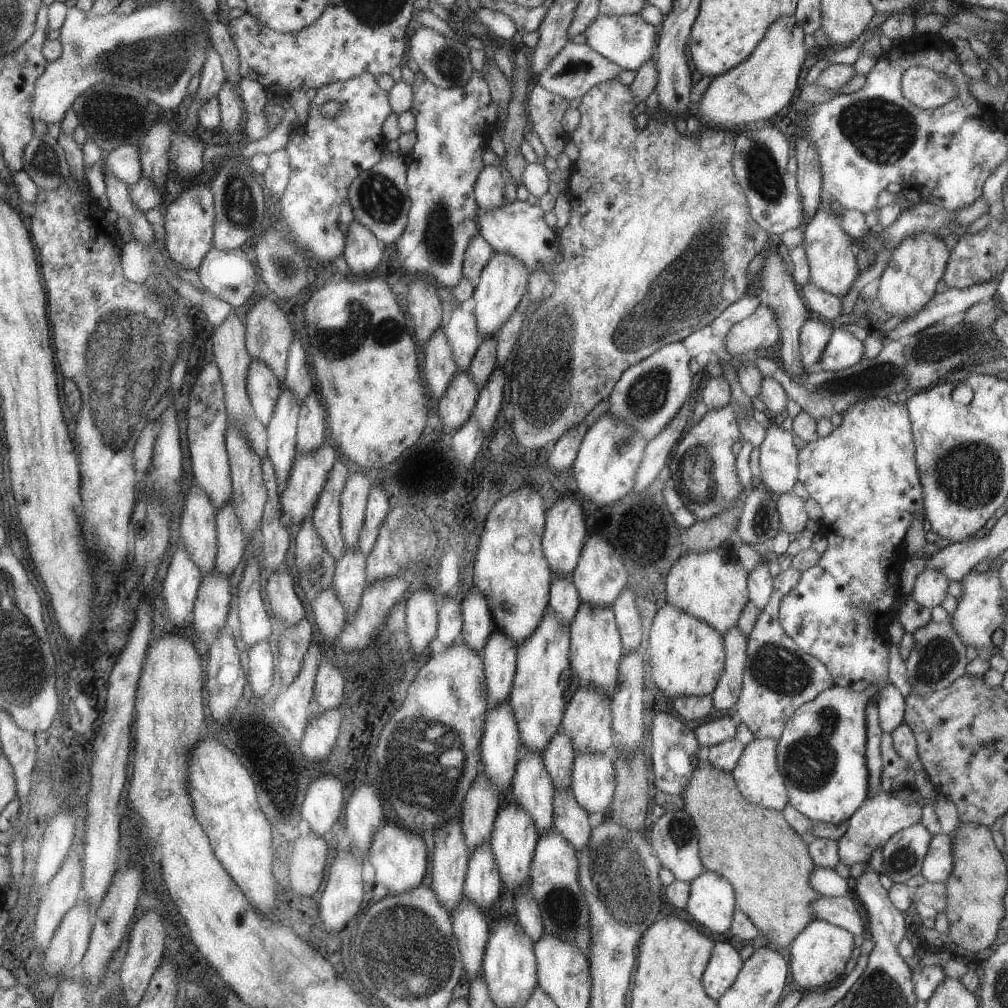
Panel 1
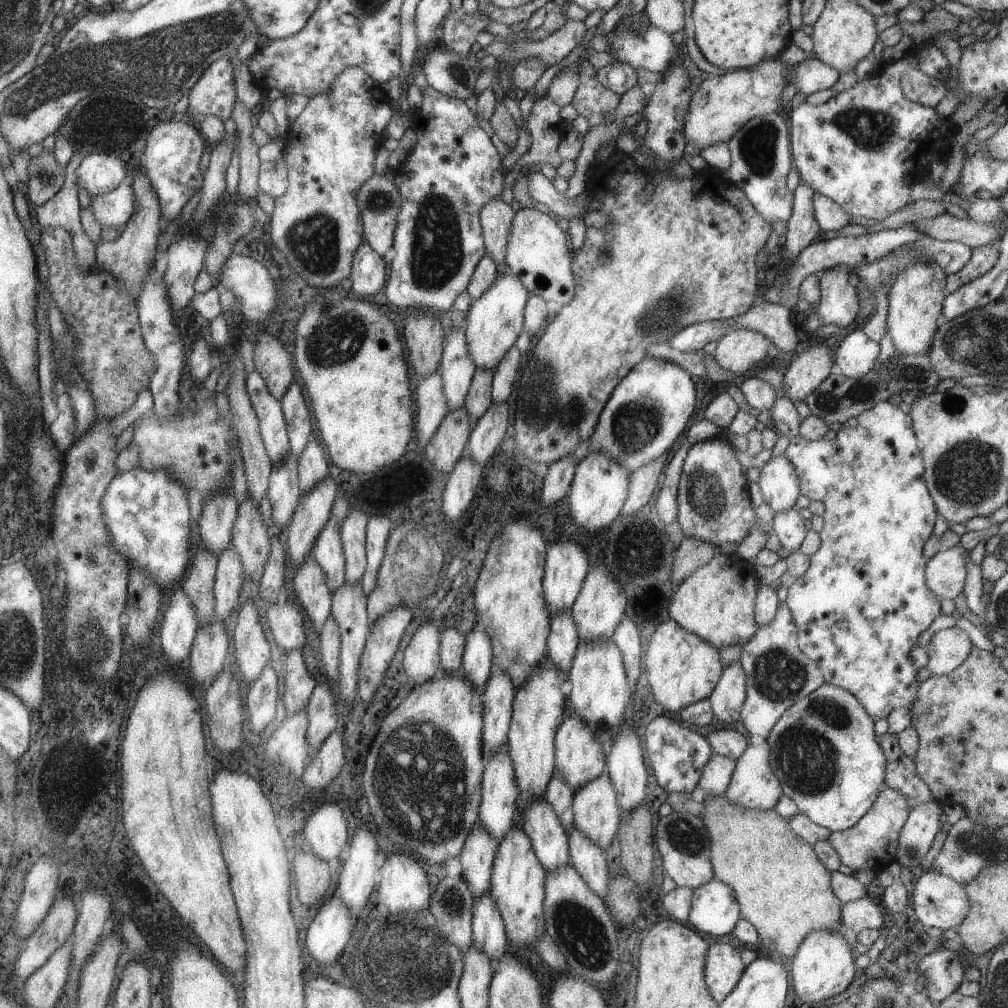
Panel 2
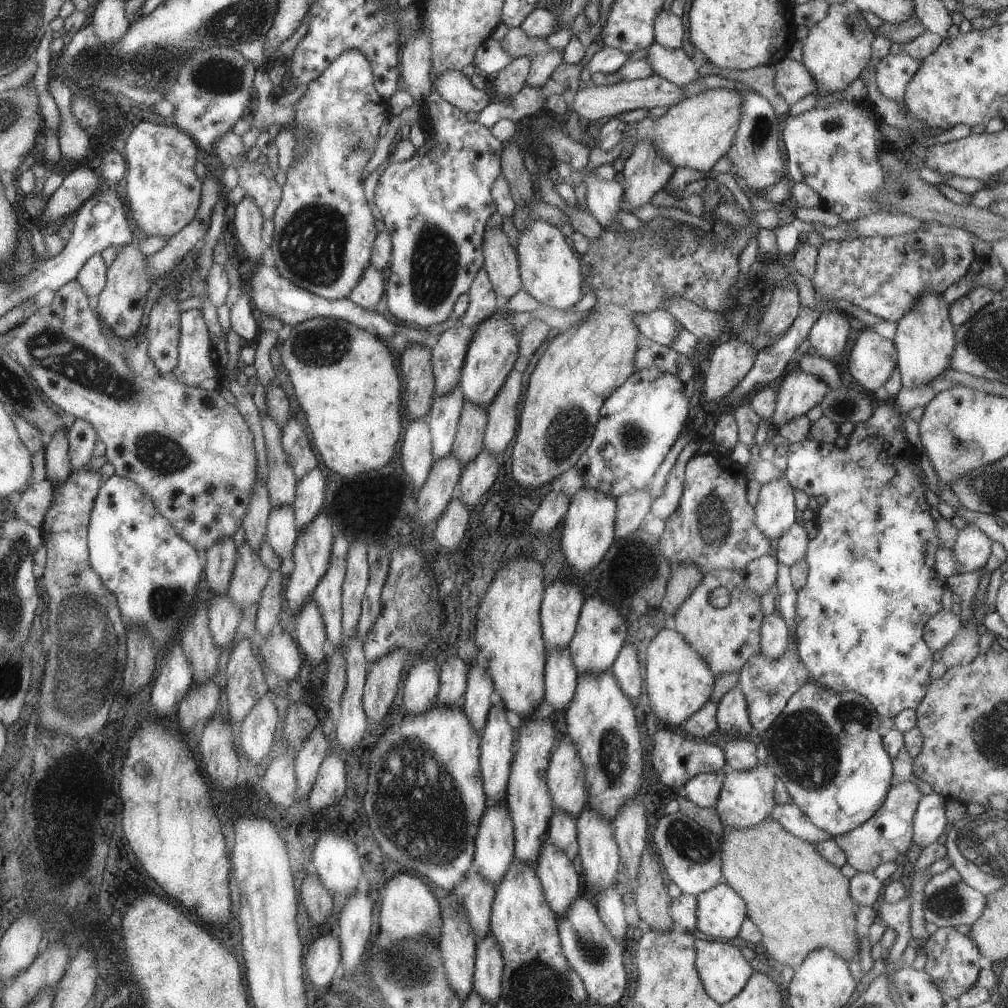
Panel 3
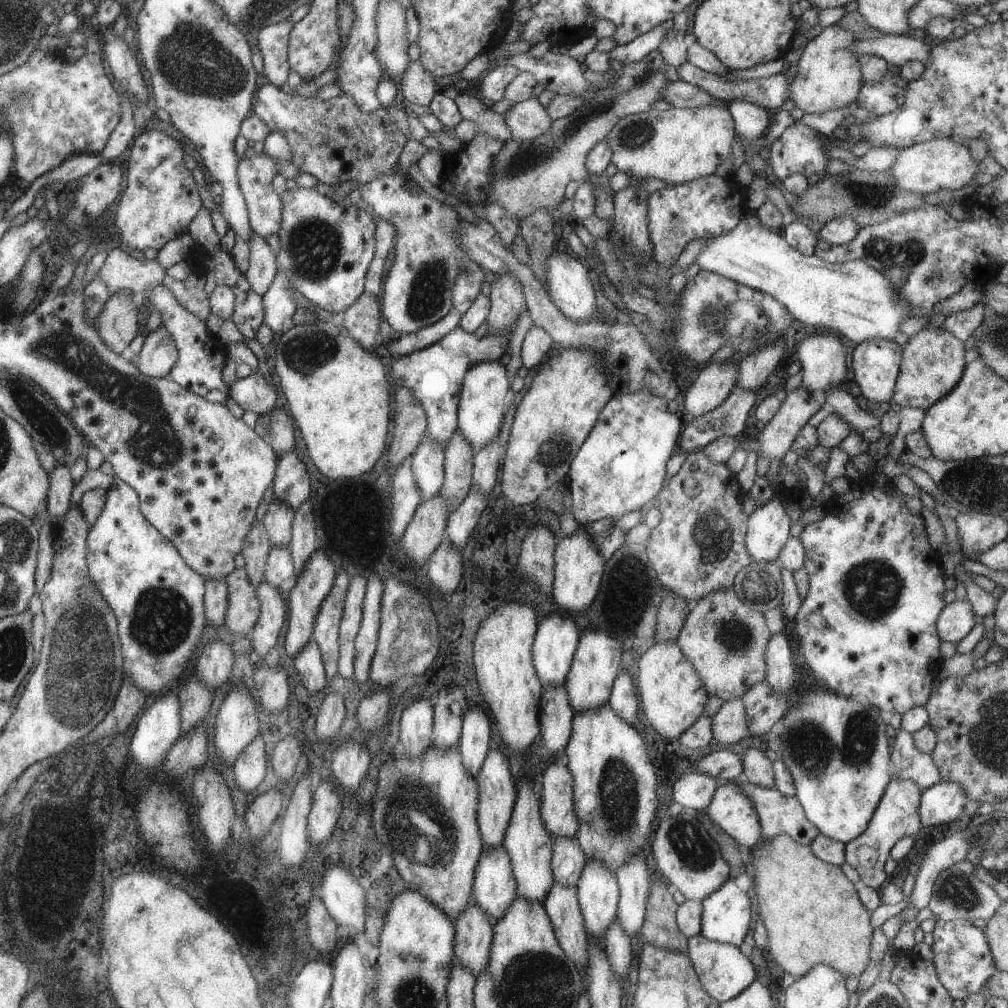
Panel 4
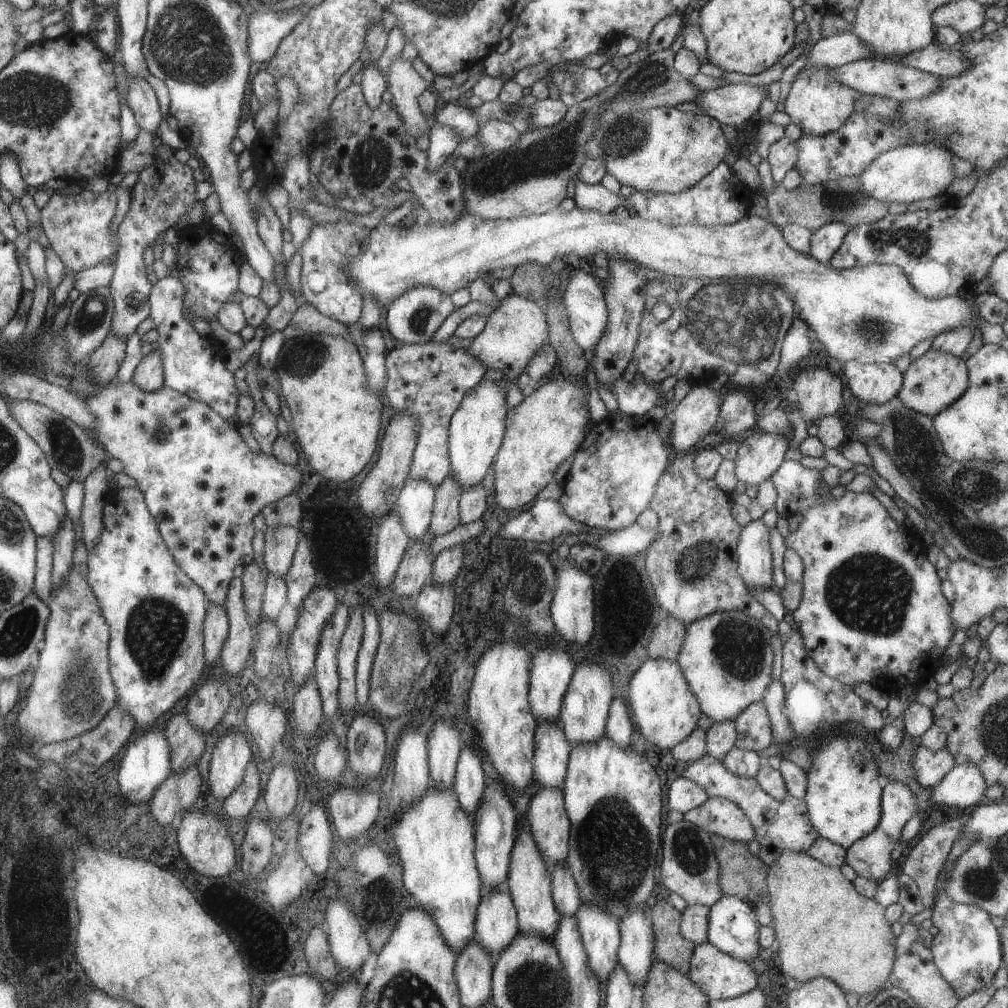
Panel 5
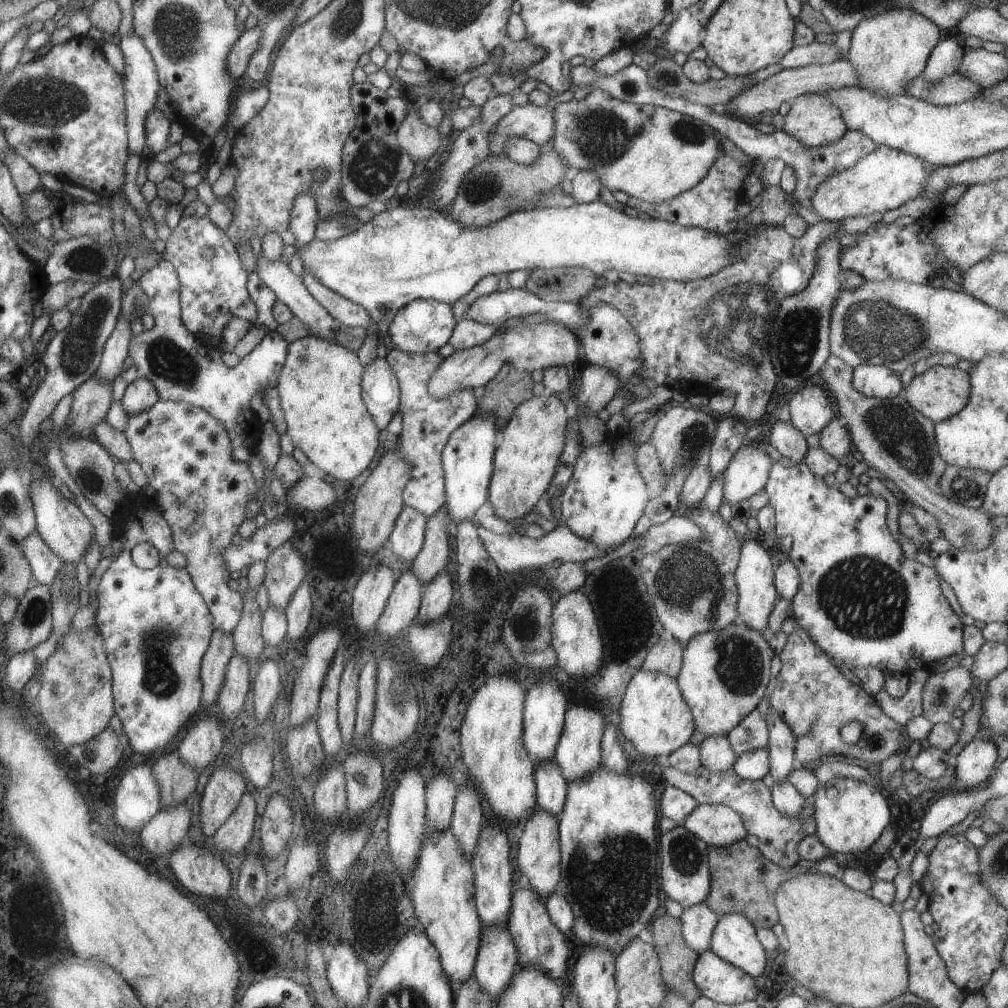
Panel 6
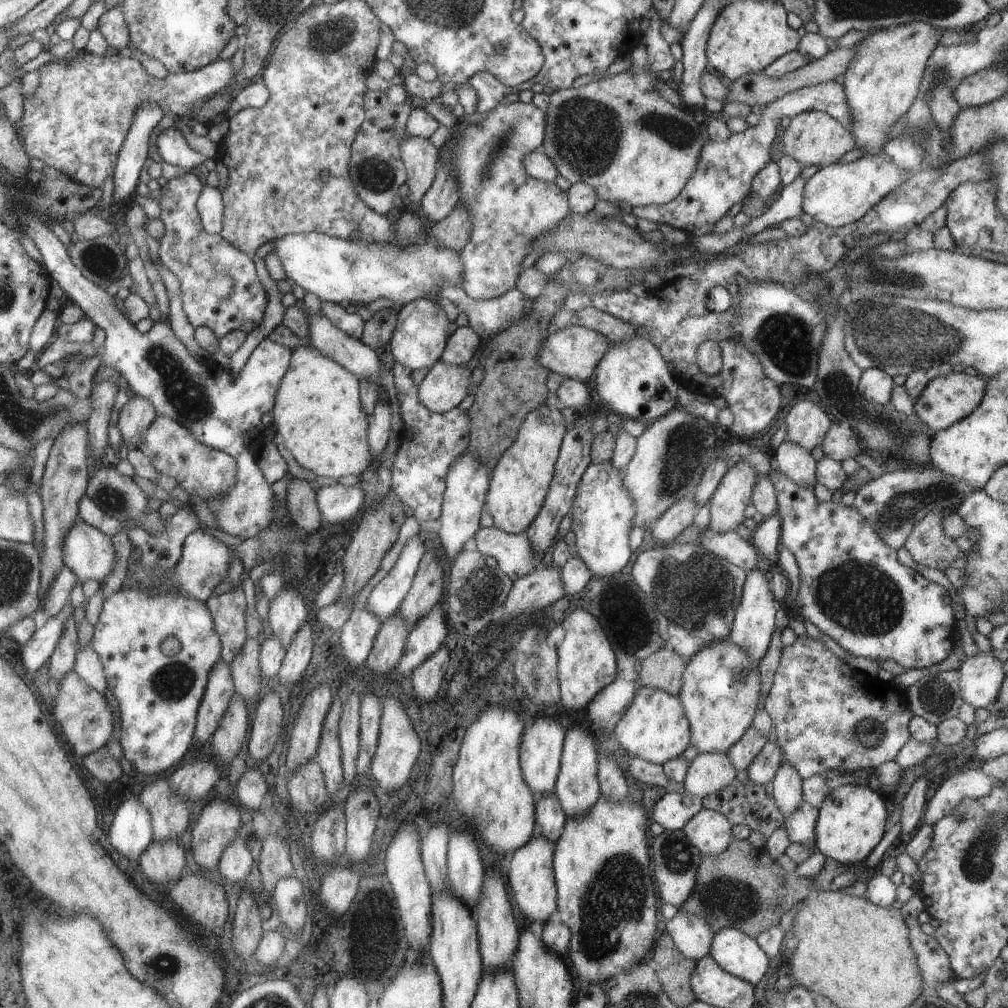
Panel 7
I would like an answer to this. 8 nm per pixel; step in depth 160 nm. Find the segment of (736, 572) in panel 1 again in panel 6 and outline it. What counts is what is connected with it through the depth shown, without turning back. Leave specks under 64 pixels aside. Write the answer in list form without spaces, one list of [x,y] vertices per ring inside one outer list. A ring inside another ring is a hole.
[[[730,622],[719,629],[705,630],[693,635],[684,645],[682,665],[676,676],[682,697],[691,711],[694,725],[704,736],[726,735],[749,711],[755,709],[765,694],[767,682],[771,680],[776,667],[773,649],[763,634],[756,633],[743,623]]]

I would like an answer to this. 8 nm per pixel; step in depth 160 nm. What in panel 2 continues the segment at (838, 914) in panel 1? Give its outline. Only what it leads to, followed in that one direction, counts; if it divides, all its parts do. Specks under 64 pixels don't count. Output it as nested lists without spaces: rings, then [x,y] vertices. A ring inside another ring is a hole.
[[[863,897],[843,903],[840,908],[841,930],[849,928],[856,934],[864,928],[875,928],[882,932],[885,923],[884,913],[879,904],[873,904],[869,898]]]

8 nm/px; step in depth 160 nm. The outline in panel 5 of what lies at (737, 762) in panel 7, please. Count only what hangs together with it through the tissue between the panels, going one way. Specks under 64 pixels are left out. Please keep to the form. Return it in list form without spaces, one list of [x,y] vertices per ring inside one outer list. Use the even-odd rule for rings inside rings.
[[[762,700],[750,702],[734,719],[738,749],[760,752],[772,742],[770,720]]]

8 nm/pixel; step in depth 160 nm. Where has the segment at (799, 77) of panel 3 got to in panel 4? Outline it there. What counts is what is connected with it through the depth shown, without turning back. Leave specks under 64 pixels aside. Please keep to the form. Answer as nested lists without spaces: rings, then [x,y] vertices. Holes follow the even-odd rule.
[[[688,61],[685,62],[685,64],[681,64],[681,66],[677,66],[676,70],[677,76],[681,78],[681,81],[701,88],[703,92],[707,92],[709,96],[721,100],[724,104],[731,102],[731,100],[745,100],[745,102],[757,104],[757,106],[761,106],[761,108],[765,108],[771,113],[774,113],[780,109],[781,104],[783,104],[785,100],[789,99],[789,84],[791,83],[792,71],[785,74],[775,74],[769,76],[769,78],[743,81],[733,77],[721,78],[721,76],[717,76],[717,74],[704,72]]]

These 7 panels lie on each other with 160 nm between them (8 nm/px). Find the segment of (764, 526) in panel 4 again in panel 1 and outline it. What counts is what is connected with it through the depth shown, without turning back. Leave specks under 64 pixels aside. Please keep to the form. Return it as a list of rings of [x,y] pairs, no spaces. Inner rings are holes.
[[[771,419],[758,446],[760,476],[757,482],[769,489],[775,498],[797,481],[798,449],[791,433],[781,425],[776,426]]]

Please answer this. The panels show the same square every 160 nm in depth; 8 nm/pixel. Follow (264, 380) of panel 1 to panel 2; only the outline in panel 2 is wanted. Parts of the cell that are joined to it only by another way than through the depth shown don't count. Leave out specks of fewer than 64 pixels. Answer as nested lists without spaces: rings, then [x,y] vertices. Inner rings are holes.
[[[256,370],[246,374],[245,386],[258,420],[266,453],[273,464],[290,448],[280,401],[266,389],[264,380]]]

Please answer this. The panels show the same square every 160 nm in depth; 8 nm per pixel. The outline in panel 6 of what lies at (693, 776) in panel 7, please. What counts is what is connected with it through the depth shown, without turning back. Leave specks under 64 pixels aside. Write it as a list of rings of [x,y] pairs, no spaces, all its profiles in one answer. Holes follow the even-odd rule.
[[[709,735],[701,741],[700,764],[711,772],[721,772],[732,768],[736,761],[734,750],[726,735]]]

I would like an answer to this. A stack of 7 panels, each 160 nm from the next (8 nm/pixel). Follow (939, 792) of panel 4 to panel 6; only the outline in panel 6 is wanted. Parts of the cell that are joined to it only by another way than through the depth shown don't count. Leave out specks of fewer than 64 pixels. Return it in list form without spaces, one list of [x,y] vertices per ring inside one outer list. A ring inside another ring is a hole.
[[[975,737],[952,762],[955,790],[969,790],[985,783],[997,758],[997,746],[990,739]]]

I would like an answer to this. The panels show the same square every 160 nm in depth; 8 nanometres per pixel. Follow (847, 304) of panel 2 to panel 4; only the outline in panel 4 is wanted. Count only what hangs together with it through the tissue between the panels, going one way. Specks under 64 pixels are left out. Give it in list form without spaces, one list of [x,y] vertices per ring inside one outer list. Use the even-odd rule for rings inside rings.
[[[809,334],[795,347],[796,358],[802,370],[802,387],[809,394],[822,397],[827,388],[846,384],[845,346],[835,334]]]

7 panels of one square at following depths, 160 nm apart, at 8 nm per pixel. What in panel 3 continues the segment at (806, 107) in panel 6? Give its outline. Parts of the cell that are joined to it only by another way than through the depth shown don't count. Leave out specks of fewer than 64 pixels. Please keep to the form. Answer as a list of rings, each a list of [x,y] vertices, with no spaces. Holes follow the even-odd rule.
[[[845,2],[829,4],[825,18],[808,29],[809,33],[802,42],[801,49],[801,64],[805,66],[805,72],[811,74],[817,91],[825,90],[831,94],[843,93],[843,90],[856,80],[863,68],[868,65],[871,58],[871,44],[876,36],[873,36],[861,12]]]

